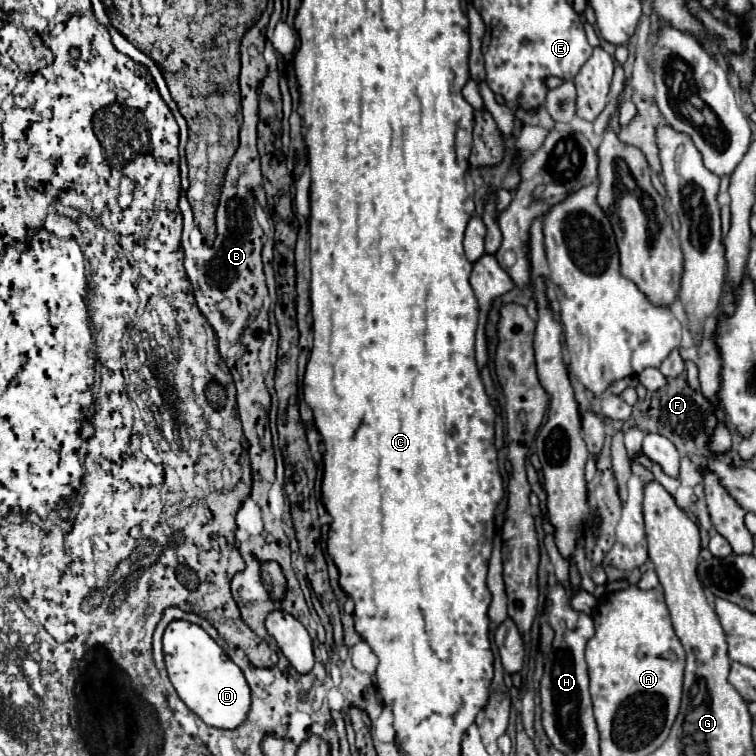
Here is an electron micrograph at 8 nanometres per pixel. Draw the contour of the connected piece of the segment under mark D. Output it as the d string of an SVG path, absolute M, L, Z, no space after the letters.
M174 620L164 632L164 660L172 686L180 700L198 714L208 726L234 730L250 710L250 688L242 670L228 658L228 654L196 624Z

